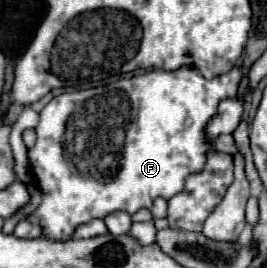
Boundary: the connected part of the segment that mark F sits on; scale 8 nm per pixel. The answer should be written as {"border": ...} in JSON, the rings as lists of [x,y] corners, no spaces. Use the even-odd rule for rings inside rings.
{"border":[[[186,65],[186,67],[178,67],[174,71],[158,71],[156,69],[156,71],[148,71],[148,73],[142,73],[142,75],[134,75],[129,79],[122,77],[116,83],[110,83],[110,85],[94,87],[94,89],[82,89],[82,91],[70,91],[70,93],[62,93],[62,95],[54,97],[40,111],[40,123],[36,125],[38,141],[36,141],[36,145],[32,149],[28,149],[28,159],[30,159],[32,173],[36,175],[38,185],[42,189],[42,203],[28,217],[28,221],[40,225],[48,239],[70,239],[72,233],[74,233],[74,227],[80,225],[80,223],[88,223],[92,219],[104,219],[108,213],[114,213],[114,211],[126,211],[126,213],[134,215],[140,209],[152,209],[152,205],[154,205],[154,201],[158,197],[170,199],[176,193],[180,193],[184,189],[184,179],[190,173],[196,173],[196,171],[200,171],[204,167],[206,153],[210,149],[210,145],[204,139],[204,125],[216,113],[216,107],[218,107],[218,103],[222,99],[236,97],[240,75],[242,75],[240,69],[234,67],[232,71],[228,71],[228,75],[218,75],[216,79],[206,79],[206,77],[202,77],[202,73],[194,65]]]}

